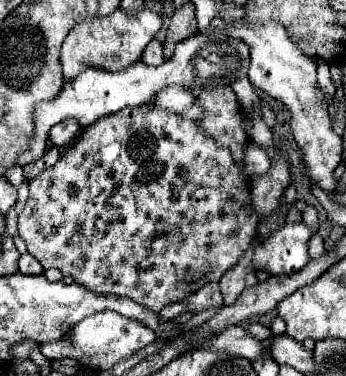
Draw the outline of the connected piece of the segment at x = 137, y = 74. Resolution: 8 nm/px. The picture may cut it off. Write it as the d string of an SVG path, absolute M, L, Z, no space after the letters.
M214 19L208 33L198 33L178 43L172 59L166 59L160 67L154 67L154 69L148 69L148 65L144 65L142 61L122 71L86 67L74 79L64 81L62 91L54 99L42 101L36 105L34 135L30 137L30 149L22 151L22 157L18 157L16 165L24 167L24 165L38 161L46 151L48 131L62 119L76 119L80 127L88 127L102 115L114 115L126 107L148 105L150 99L154 99L154 95L168 85L182 85L190 89L194 95L200 95L202 91L210 91L218 85L230 85L234 79L246 77L248 63L250 63L248 47L242 41L224 35L222 29L224 29L224 23L220 19Z

